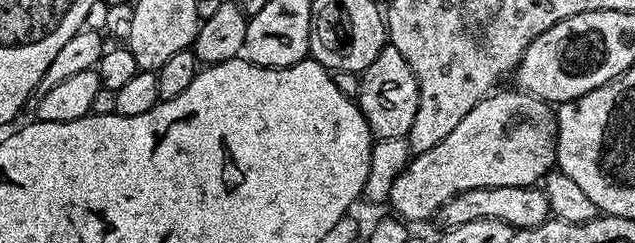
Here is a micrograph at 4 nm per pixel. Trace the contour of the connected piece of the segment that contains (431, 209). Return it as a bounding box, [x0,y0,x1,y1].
[388,87,557,223]

